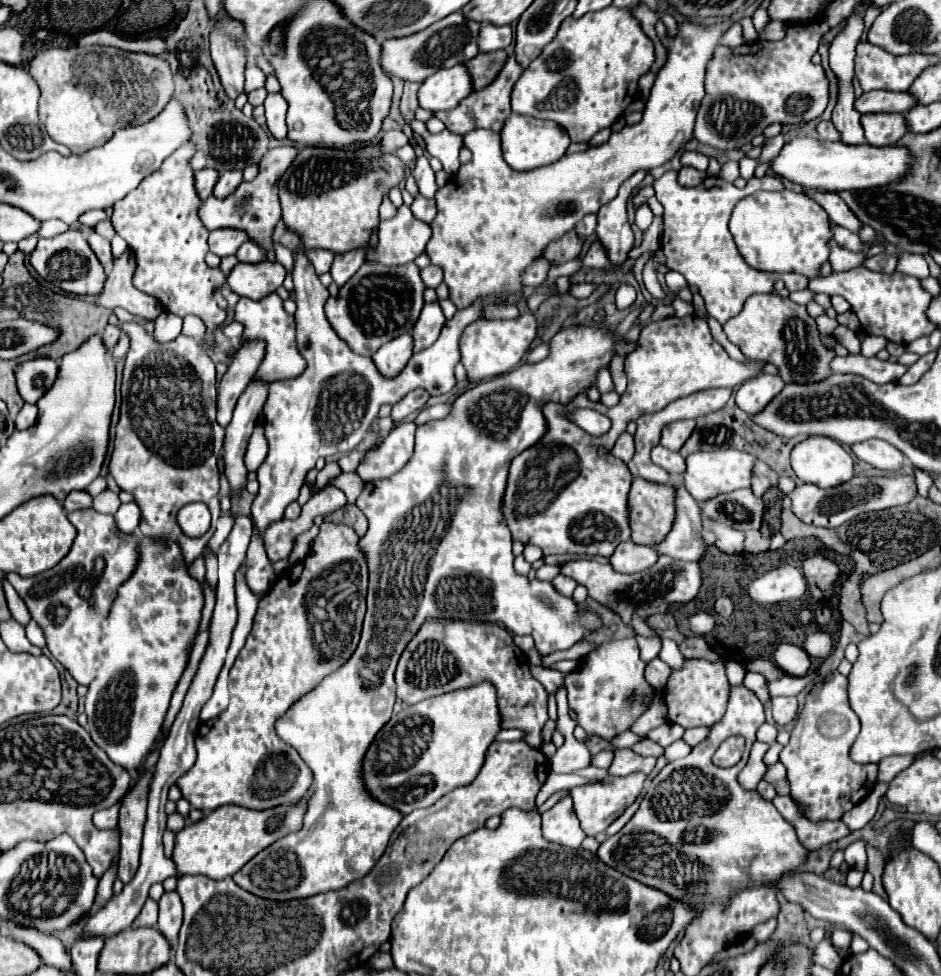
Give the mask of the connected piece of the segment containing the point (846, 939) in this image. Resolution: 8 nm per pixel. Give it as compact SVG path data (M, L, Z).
M835 929L831 934L832 944L836 951L847 948L851 943L853 934L842 929Z

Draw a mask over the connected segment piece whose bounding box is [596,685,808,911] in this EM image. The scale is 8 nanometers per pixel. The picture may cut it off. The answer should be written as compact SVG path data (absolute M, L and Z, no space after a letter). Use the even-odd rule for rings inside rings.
M744 685L730 687L730 697L724 717L710 727L710 733L706 735L704 743L692 747L690 755L686 755L684 759L668 763L650 781L644 801L640 803L636 815L624 825L620 833L608 837L598 847L596 855L600 857L600 861L606 863L608 867L620 869L620 873L628 877L632 877L634 871L632 879L656 887L672 895L674 899L700 905L700 911L714 903L726 903L738 891L748 887L758 887L760 881L776 881L782 877L782 873L796 871L800 863L806 859L808 851L796 839L794 827L786 819L782 819L782 815L776 811L776 807L770 801L760 799L756 791L744 791L736 781L736 775L742 771L749 759L750 750L756 741L756 731L762 723L764 723L764 707L756 697L756 693ZM728 735L742 735L745 739L745 750L736 767L720 769L712 765L710 755L714 755L718 745Z

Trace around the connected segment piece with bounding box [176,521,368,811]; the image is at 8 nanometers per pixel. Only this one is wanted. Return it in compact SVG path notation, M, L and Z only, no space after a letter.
M324 521L314 539L312 551L302 561L302 575L292 585L274 583L258 603L252 631L230 669L230 705L200 727L196 737L196 763L176 781L182 797L194 809L212 811L222 805L270 809L294 803L310 789L312 771L300 759L298 751L276 735L274 723L300 695L308 693L326 675L336 671L358 645L368 589L368 563L358 541L360 537L350 525Z

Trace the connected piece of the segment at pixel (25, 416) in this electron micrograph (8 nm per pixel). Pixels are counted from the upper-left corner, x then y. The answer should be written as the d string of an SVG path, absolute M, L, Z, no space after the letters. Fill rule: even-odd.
M24 405L16 417L16 429L28 429L36 423L38 417L38 407L36 405Z

